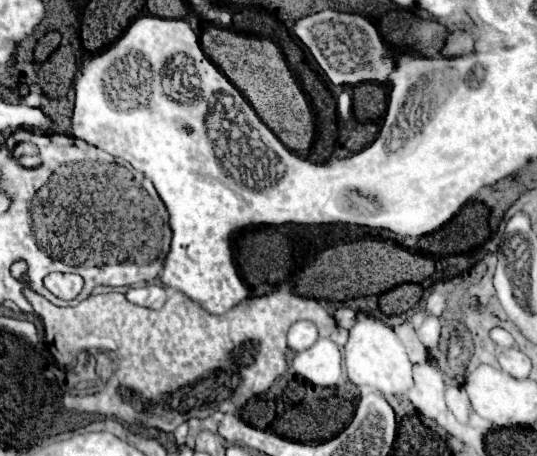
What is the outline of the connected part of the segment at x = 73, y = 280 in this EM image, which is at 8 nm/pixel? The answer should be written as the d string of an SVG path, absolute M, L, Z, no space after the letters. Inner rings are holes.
M48 274L44 286L62 300L74 300L82 292L84 280L78 278L78 274Z

